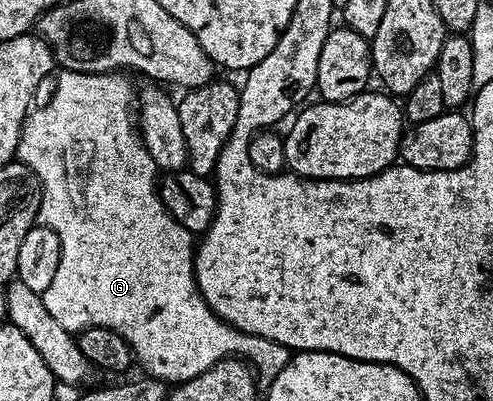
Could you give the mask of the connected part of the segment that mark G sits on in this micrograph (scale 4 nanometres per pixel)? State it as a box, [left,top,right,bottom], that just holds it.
[16,71,290,383]

